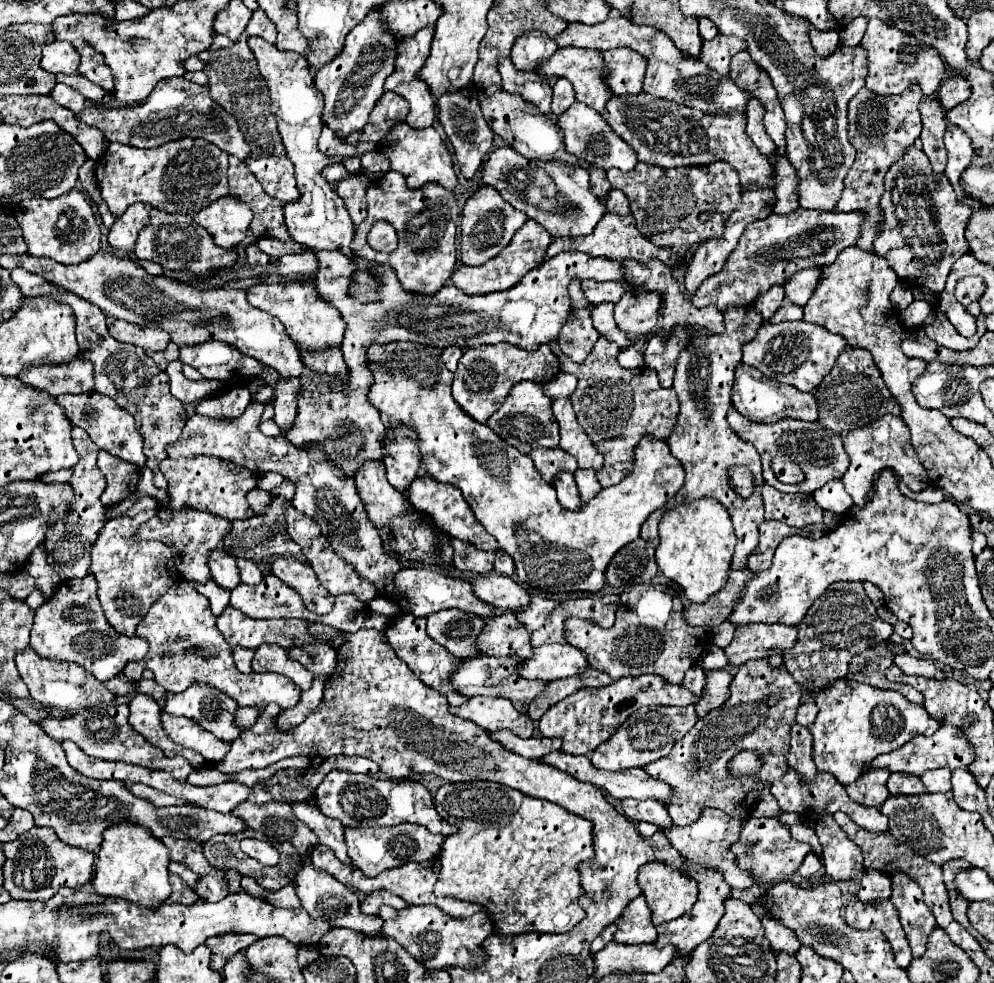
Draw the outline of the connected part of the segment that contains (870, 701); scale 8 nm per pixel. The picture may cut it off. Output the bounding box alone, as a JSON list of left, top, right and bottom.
[808,678,940,786]

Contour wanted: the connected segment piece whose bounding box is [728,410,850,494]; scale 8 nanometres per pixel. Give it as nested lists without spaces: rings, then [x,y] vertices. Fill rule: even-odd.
[[[728,410],[728,424],[732,426],[732,430],[736,430],[736,434],[742,440],[748,440],[756,446],[756,450],[760,452],[762,458],[762,466],[764,466],[764,480],[774,486],[776,490],[784,492],[784,494],[796,494],[796,492],[806,492],[812,494],[816,488],[824,486],[828,480],[840,480],[844,476],[844,472],[850,466],[848,454],[844,450],[844,442],[842,442],[842,434],[836,434],[832,430],[828,430],[826,426],[822,426],[820,422],[802,422],[802,420],[780,420],[776,424],[758,424],[758,422],[750,422],[748,418],[744,418],[742,414],[738,414],[736,410]],[[784,452],[788,454],[796,464],[800,464],[800,468],[806,474],[806,480],[798,486],[786,486],[782,484],[772,468],[770,468],[770,460],[774,454]]]

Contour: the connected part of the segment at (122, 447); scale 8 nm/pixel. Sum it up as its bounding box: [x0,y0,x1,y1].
[56,392,144,466]

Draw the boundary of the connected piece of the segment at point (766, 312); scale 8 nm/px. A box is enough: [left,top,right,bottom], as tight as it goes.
[756,286,784,322]

